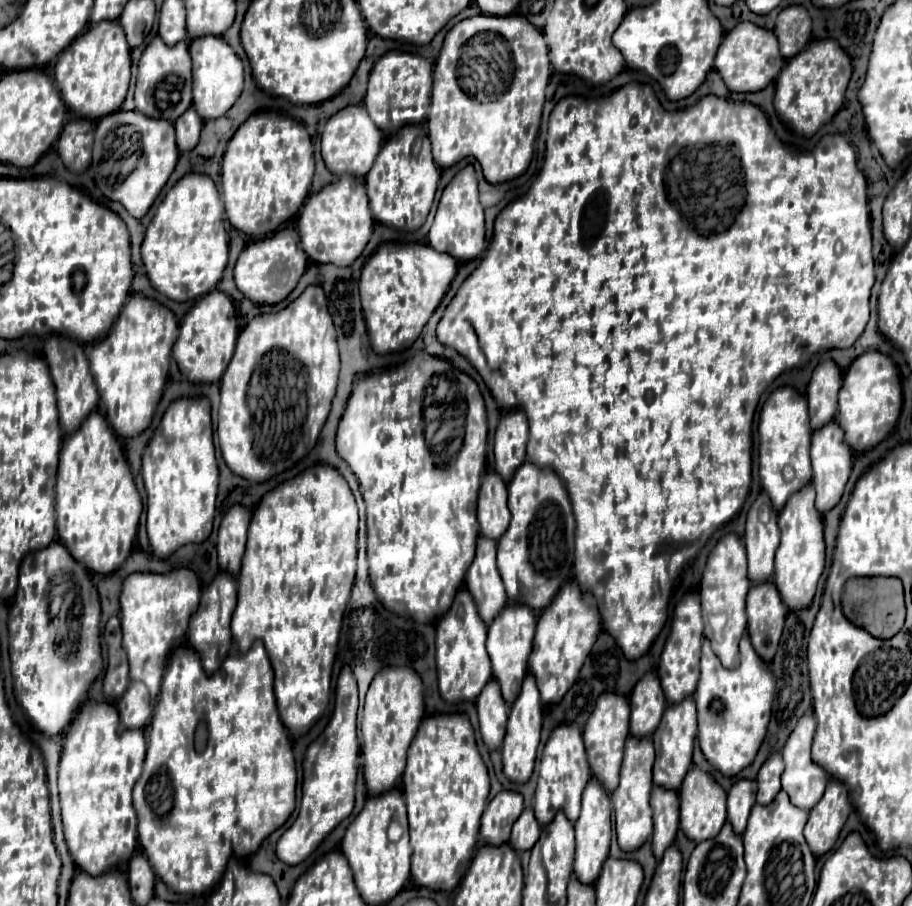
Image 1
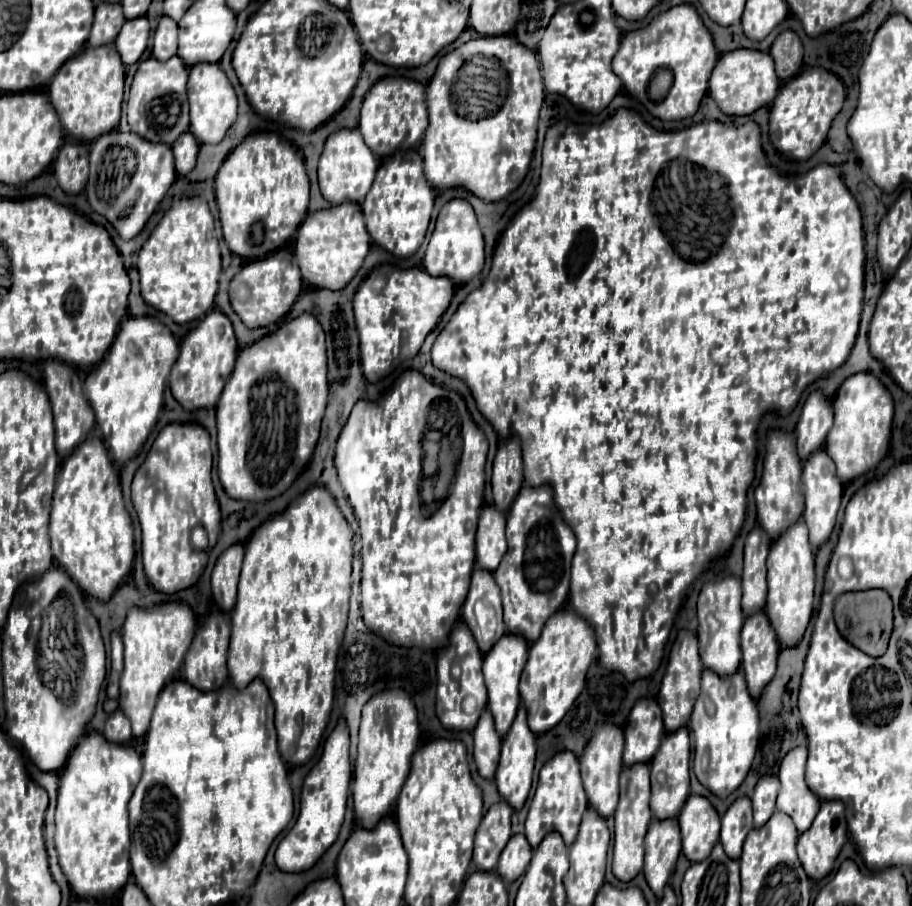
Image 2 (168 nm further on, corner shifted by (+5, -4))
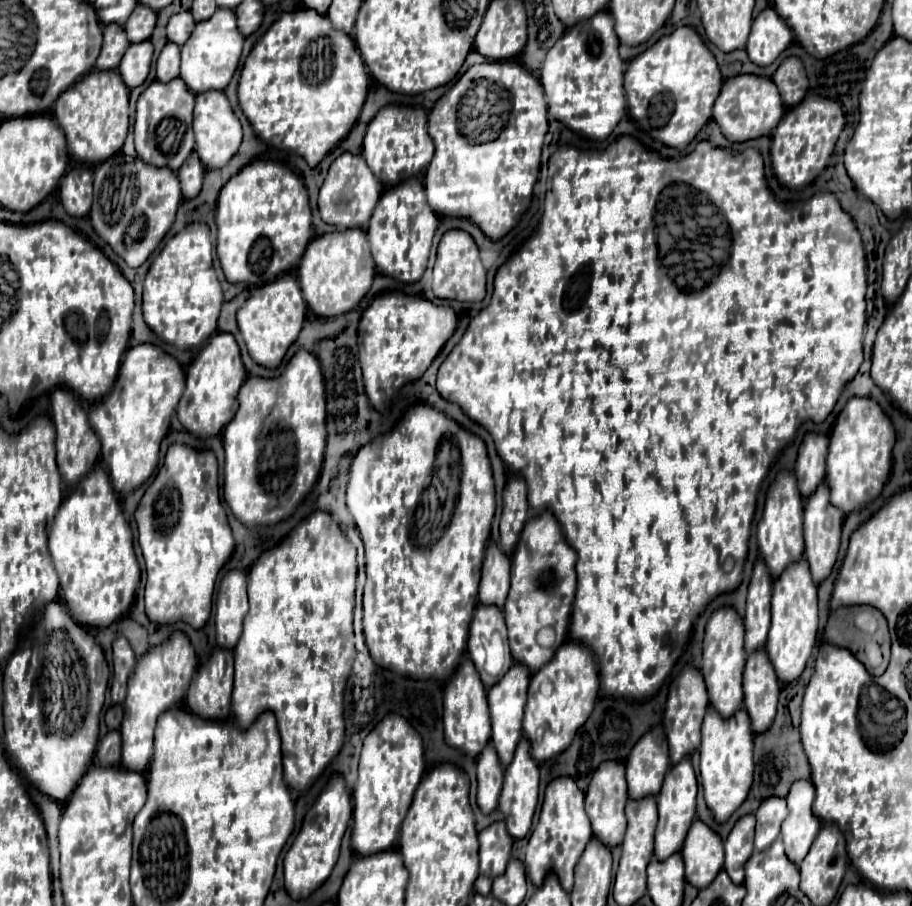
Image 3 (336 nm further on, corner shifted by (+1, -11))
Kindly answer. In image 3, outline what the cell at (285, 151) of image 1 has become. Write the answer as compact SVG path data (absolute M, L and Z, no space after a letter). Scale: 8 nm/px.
M254 159L222 187L216 209L218 259L232 283L266 285L298 265L312 239L312 213L308 191L290 167L270 159Z

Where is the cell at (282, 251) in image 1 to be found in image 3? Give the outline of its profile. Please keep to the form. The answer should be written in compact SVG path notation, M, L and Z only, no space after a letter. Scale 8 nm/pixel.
M284 273L282 277L276 277L274 281L262 287L252 287L248 299L238 309L236 315L238 315L238 327L242 331L242 337L246 341L252 359L264 367L278 367L290 343L296 341L302 329L302 323L306 319L306 301L302 297L302 289L296 277Z

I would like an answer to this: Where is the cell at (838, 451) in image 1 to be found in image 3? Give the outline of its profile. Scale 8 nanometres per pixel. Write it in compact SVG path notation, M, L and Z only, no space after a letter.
M822 481L822 485L818 485L818 493L814 493L814 497L810 497L810 501L806 501L806 507L804 507L804 541L806 541L804 555L810 563L814 583L820 583L822 579L826 579L836 563L842 521L844 521L842 511L830 503L830 489L826 481Z

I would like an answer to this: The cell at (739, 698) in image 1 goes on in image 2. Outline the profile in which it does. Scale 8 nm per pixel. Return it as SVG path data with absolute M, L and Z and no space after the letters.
M704 670L690 730L694 732L694 774L698 782L718 798L728 798L744 782L758 748L758 710L748 694L742 670L728 678Z

